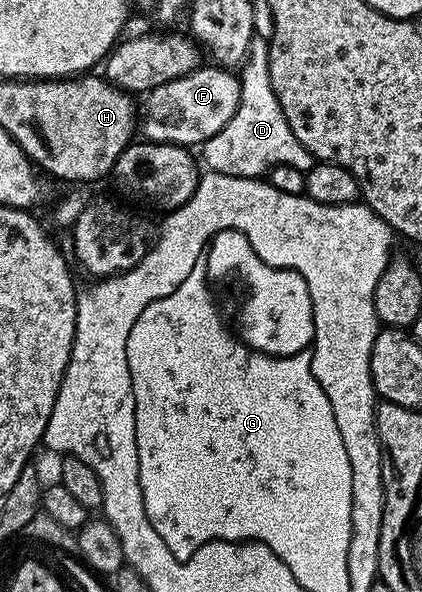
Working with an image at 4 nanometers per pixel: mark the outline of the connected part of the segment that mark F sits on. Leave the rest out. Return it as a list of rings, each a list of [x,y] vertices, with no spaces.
[[[202,66],[194,73],[147,91],[140,114],[140,132],[147,141],[196,148],[230,122],[241,102],[240,79],[223,67],[209,67]]]

